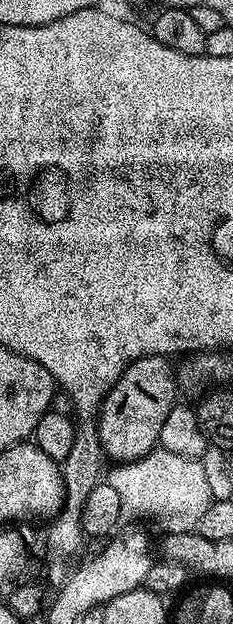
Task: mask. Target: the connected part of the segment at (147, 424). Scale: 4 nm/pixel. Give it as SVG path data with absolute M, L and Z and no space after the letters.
M147 355L131 363L103 400L97 422L100 443L108 460L129 463L132 459L140 459L156 450L161 427L177 404L177 371L171 368L171 363L170 358L162 355Z

